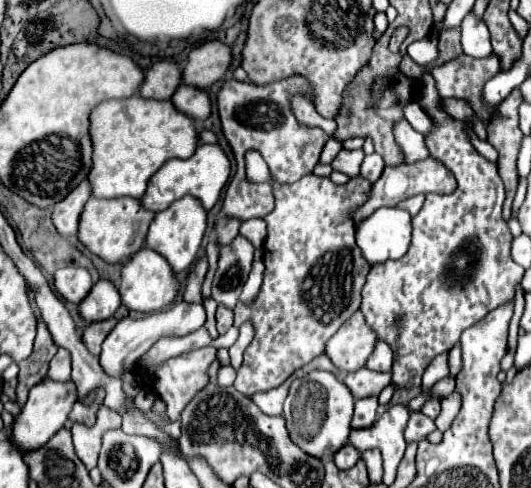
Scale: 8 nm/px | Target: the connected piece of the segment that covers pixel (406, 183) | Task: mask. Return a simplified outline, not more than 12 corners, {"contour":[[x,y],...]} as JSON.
{"contour":[[431,156],[387,166],[365,204],[351,212],[359,224],[381,206],[415,194],[449,194],[453,174]]}

